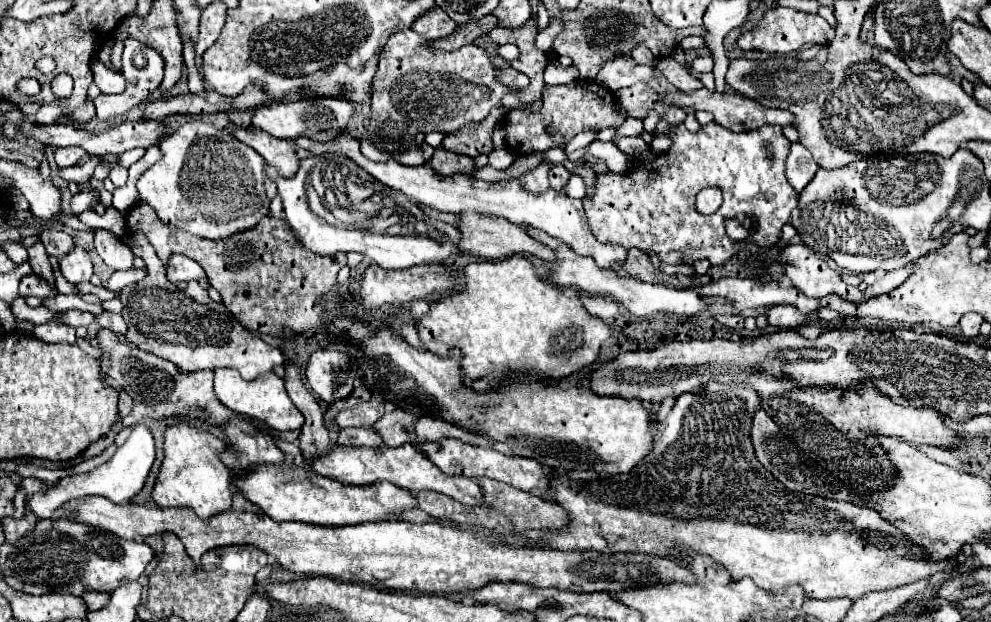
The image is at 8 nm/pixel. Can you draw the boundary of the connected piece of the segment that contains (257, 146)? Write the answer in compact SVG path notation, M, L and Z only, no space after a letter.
M245 128L233 130L233 136L241 142L245 142L247 146L251 146L255 152L259 152L269 166L275 166L279 170L279 174L283 178L291 178L291 176L295 176L295 170L299 170L301 160L289 140L271 138L263 130L249 132Z

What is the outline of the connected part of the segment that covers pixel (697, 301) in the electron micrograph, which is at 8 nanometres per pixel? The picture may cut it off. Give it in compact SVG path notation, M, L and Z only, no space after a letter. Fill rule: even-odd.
M527 228L527 230L531 236L535 236L535 240L545 242L547 246L555 248L557 262L549 268L549 276L559 286L565 286L565 288L571 286L571 288L587 292L591 296L611 296L615 302L623 304L635 316L649 316L653 312L673 312L677 316L701 316L701 314L711 312L711 304L705 304L705 300L699 294L695 294L695 290L675 290L675 288L667 288L661 284L641 282L635 278L619 278L611 270L599 268L593 258L585 258L585 256L575 254L561 240L555 240L555 238L543 234L541 230L533 230L533 228Z

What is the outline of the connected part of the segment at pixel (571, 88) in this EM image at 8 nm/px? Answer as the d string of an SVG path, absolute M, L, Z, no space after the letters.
M571 82L561 86L547 86L543 90L543 108L535 114L523 110L511 110L505 116L505 142L511 152L519 150L521 154L543 152L553 146L565 148L579 132L593 130L599 132L603 128L619 128L625 122L625 116L619 114L617 102L611 90L595 84L595 82Z

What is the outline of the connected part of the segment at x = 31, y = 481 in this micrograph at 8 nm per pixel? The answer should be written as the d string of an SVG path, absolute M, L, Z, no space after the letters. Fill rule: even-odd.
M23 478L23 482L21 482L21 486L19 488L23 488L25 490L25 503L31 500L31 496L33 494L39 494L39 492L49 492L49 484L47 482L43 482L43 480L39 480L39 478Z

